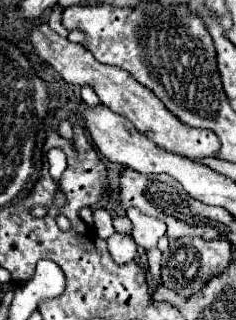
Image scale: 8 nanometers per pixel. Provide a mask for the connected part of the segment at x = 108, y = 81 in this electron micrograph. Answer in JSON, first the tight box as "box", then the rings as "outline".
{"box":[29,20,219,162],"outline":[[[39,20],[39,24],[33,24],[29,40],[31,40],[37,56],[41,60],[45,60],[47,64],[51,64],[67,82],[79,84],[79,86],[91,84],[95,88],[99,100],[105,106],[109,106],[113,112],[131,120],[133,126],[141,134],[151,138],[151,142],[155,142],[159,148],[179,154],[183,158],[189,158],[193,162],[199,162],[203,158],[215,158],[215,150],[219,150],[219,138],[215,136],[213,130],[197,130],[191,126],[183,126],[183,122],[179,122],[179,118],[175,118],[175,114],[171,114],[167,108],[163,108],[163,102],[159,102],[159,98],[155,98],[155,94],[151,94],[151,90],[139,86],[139,82],[135,82],[135,78],[131,78],[131,74],[127,74],[125,70],[97,62],[95,56],[83,44],[73,44],[67,38],[61,38],[43,20]]]}

